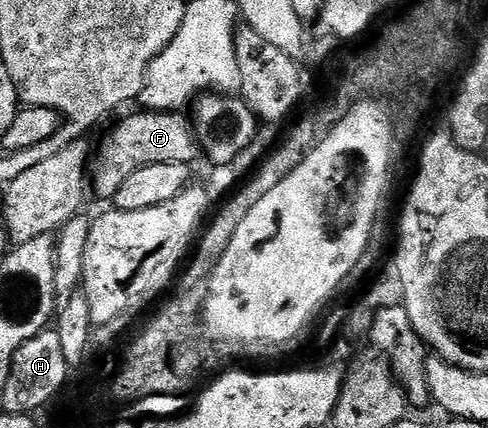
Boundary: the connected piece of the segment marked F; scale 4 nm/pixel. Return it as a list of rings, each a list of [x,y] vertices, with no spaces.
[[[137,110],[134,116],[127,117],[118,128],[107,133],[101,149],[98,152],[96,149],[95,163],[91,168],[92,191],[94,188],[105,202],[112,201],[113,196],[119,194],[123,184],[137,170],[160,164],[192,165],[193,159],[200,157],[202,152],[196,131],[186,117],[184,120],[177,112]]]

